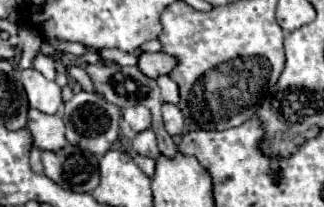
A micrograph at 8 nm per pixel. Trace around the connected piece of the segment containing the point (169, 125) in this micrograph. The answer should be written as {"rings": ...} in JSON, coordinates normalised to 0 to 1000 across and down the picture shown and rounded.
{"rings":[[[506,502],[500,512],[500,570],[506,570],[506,609],[512,609],[512,638],[525,657],[549,657],[568,638],[568,570],[562,570],[562,541],[549,512],[537,502]]]}

